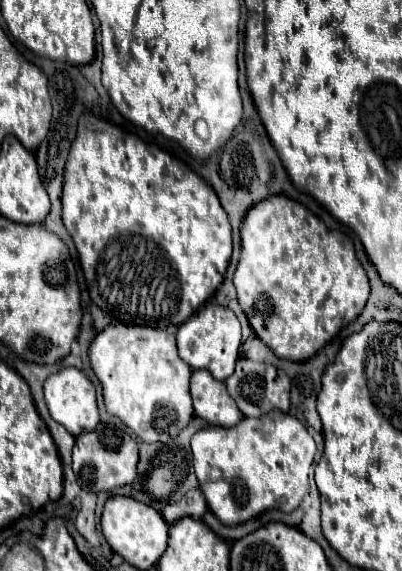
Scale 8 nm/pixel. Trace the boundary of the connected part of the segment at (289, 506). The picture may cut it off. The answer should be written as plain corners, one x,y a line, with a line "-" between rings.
271,411
260,419
244,417
232,429
200,429
192,437
192,455
210,511
224,525
238,525
266,509
292,513
302,503
308,495
308,471
314,463
316,443
296,417

